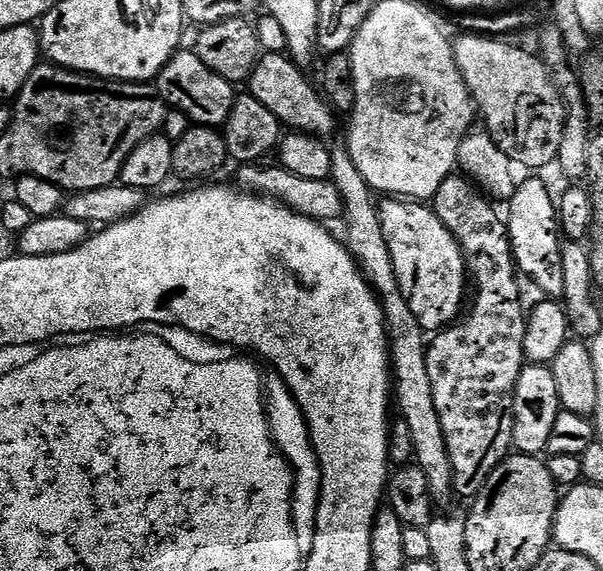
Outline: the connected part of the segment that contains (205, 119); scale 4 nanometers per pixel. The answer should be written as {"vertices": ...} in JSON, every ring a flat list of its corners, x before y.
{"vertices":[[186,48,176,52,165,64,157,79,157,93,171,110,180,110,192,123,216,128,226,122,237,97,236,87,232,83,205,68,197,55]]}

